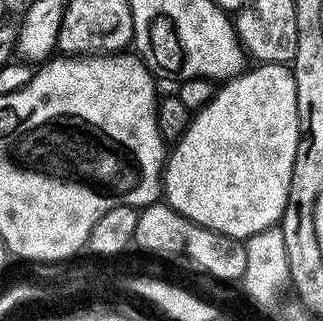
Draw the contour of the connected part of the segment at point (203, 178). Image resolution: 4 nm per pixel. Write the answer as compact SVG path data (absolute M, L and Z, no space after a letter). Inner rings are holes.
M282 62L252 65L237 77L226 79L207 103L190 115L184 134L166 155L162 197L190 222L230 238L252 238L257 232L272 229L285 212L297 142L297 91L292 67Z

